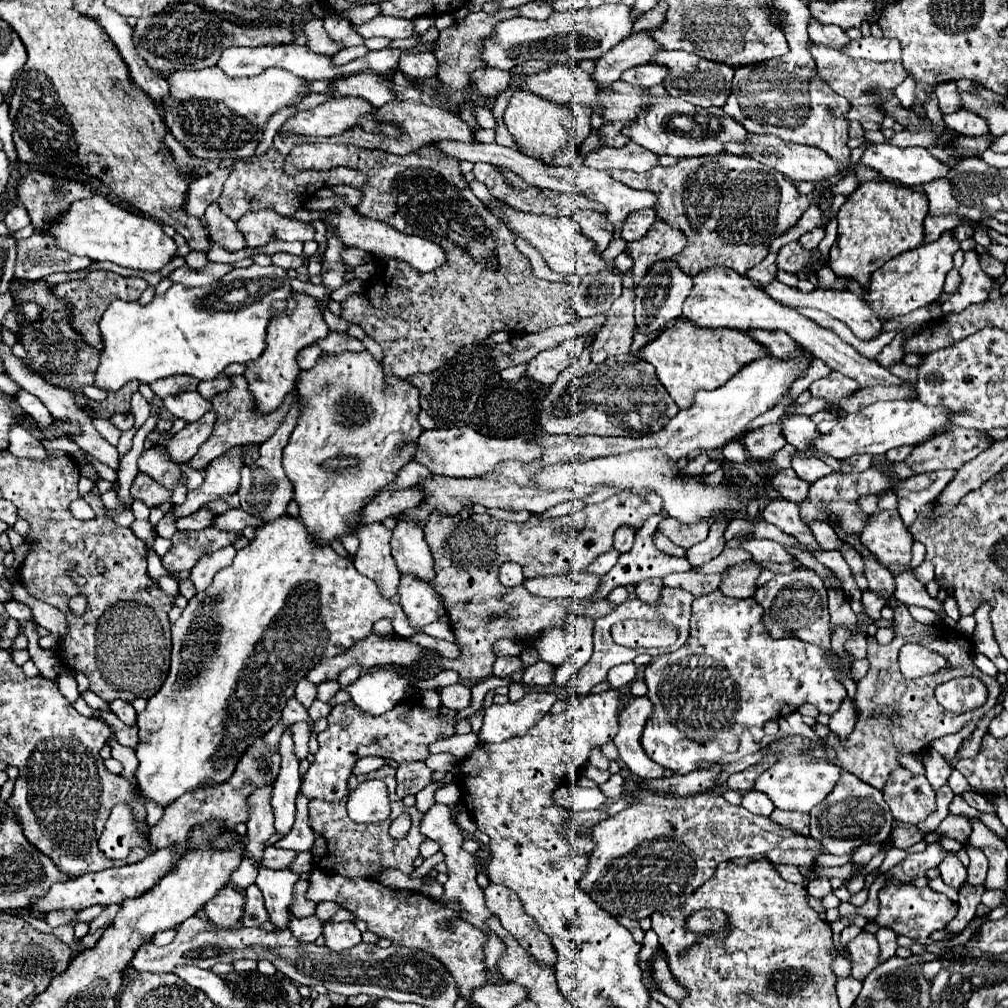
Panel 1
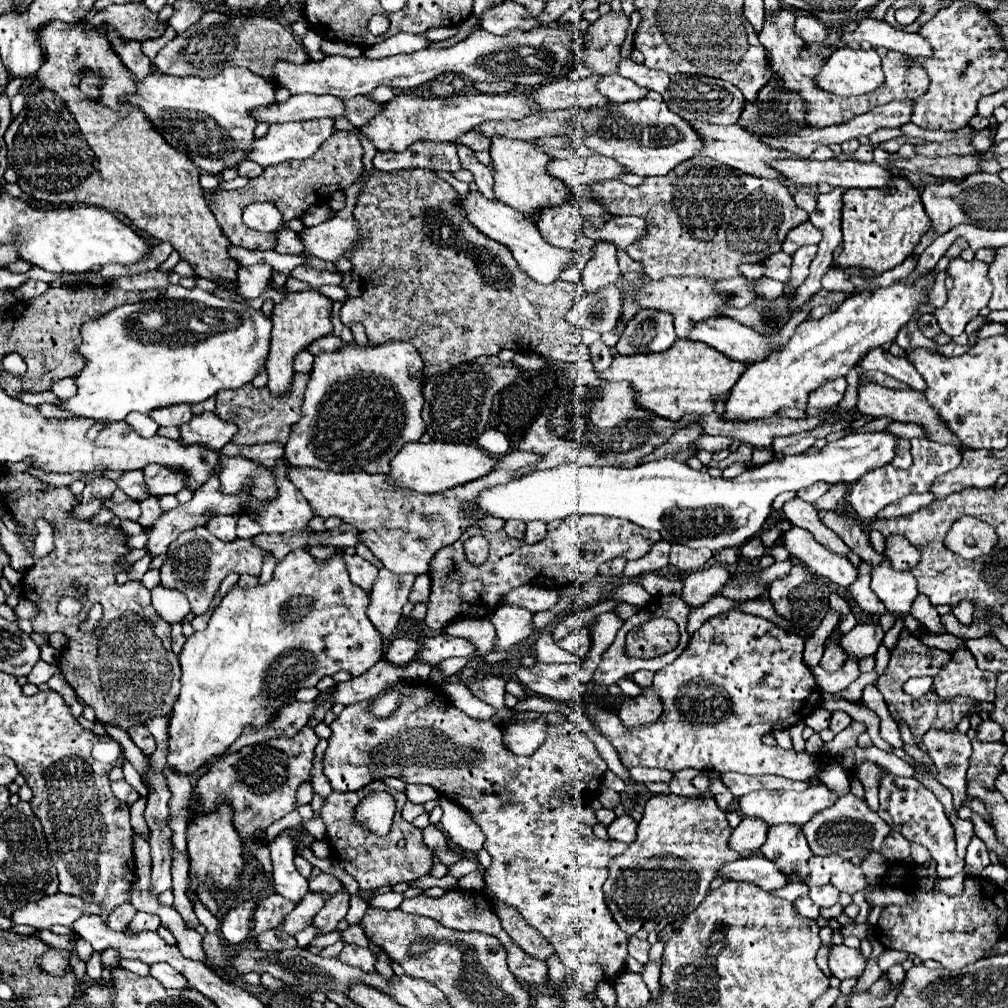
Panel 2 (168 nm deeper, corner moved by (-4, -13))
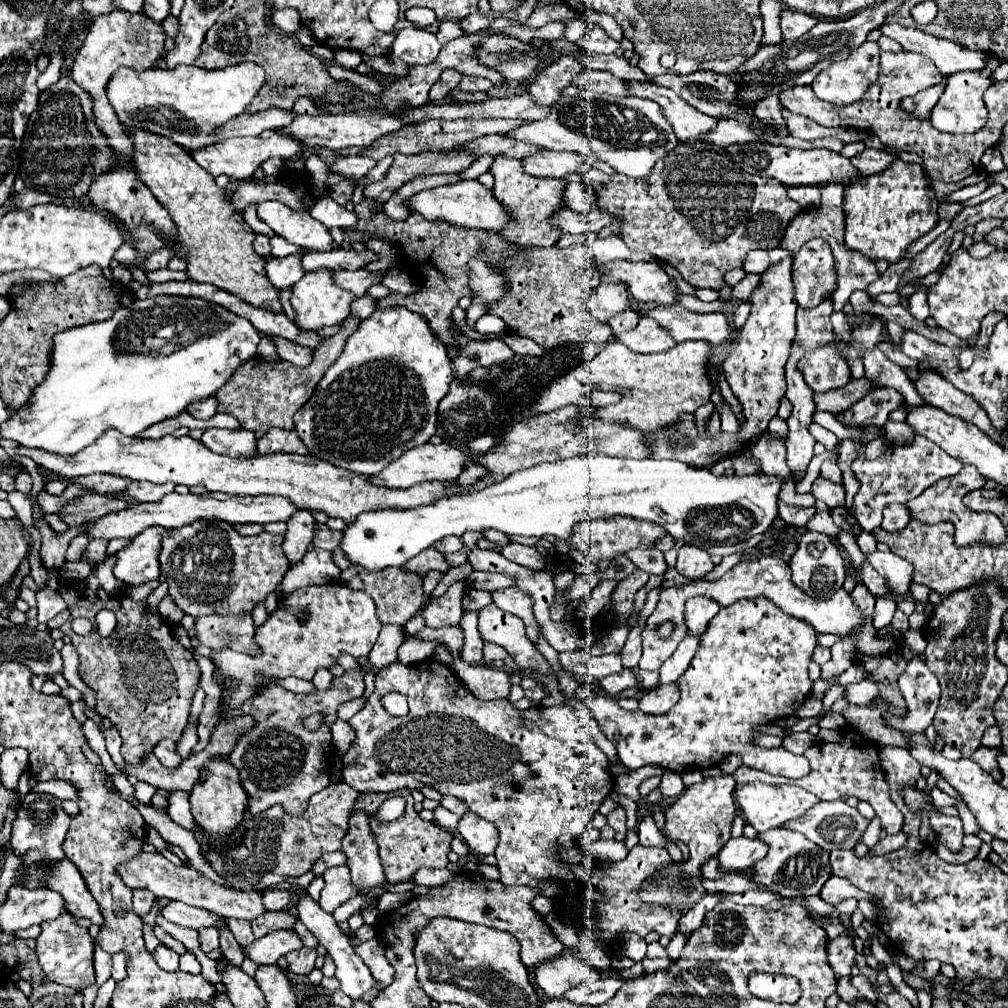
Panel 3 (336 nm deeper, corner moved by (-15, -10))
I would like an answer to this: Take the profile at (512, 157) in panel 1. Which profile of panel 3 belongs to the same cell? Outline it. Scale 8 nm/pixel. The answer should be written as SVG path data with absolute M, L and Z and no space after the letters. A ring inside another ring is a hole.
M628 307L628 309L620 311L618 315L614 315L614 317L612 317L612 319L610 319L606 325L608 325L608 327L612 327L614 335L622 335L622 333L632 331L632 329L636 327L638 319L640 319L640 315Z

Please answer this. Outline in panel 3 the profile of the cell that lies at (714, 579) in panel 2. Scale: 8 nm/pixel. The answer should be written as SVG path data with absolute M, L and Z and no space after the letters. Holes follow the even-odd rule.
M690 597L690 601L686 601L686 625L688 625L688 633L704 633L706 625L710 623L710 619L722 609L722 605L718 601L714 601L712 597Z

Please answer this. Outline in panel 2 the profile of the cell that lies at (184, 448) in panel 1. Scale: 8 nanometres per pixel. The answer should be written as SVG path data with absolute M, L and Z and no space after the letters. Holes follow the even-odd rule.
M151 464L143 470L145 486L151 496L163 496L163 494L177 494L185 486L185 476L181 472L175 472L165 466Z

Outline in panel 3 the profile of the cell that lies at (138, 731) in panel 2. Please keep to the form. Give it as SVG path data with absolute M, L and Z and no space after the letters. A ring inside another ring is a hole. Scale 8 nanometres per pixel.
M162 739L162 741L158 741L156 745L154 745L154 751L152 751L158 759L160 759L160 763L162 765L166 765L166 767L176 767L182 759L180 759L180 755L176 753L176 743L174 741L170 741L170 739Z

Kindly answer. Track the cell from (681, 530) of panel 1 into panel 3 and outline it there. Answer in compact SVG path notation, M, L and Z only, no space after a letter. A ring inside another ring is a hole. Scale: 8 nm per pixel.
M684 543L678 551L678 561L676 561L676 569L690 577L690 579L700 579L702 575L706 575L708 571L714 569L714 563L710 559L710 553L704 547L692 545L692 543Z

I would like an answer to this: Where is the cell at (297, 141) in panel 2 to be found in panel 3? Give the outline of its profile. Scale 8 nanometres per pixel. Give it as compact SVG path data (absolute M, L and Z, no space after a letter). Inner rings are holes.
M274 131L272 137L262 139L262 137L232 137L232 139L222 139L206 149L198 149L192 151L194 161L204 167L210 175L218 177L218 175L228 175L232 179L250 179L254 175L254 171L270 157L280 157L280 159L288 159L294 157L302 147L302 141L286 135L286 133L278 133Z

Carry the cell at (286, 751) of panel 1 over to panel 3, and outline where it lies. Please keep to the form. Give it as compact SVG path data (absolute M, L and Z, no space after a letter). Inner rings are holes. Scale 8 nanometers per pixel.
M298 889L296 893L296 913L298 913L298 919L312 931L312 935L320 941L320 945L326 947L328 955L334 959L336 963L336 979L340 981L340 989L352 997L352 999L360 999L362 993L366 993L366 989L372 989L376 987L376 979L372 977L370 969L364 965L364 961L360 961L360 957L354 953L354 947L350 945L350 939L340 931L340 927L336 925L334 917L330 913L324 913L324 909L320 909L318 901L312 899L312 895L306 891L306 889Z

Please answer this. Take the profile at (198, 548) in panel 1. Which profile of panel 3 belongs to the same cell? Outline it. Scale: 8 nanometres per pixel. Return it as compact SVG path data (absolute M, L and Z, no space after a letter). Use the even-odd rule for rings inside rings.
M198 521L196 525L184 525L184 529L166 531L158 559L162 575L170 585L170 595L184 613L194 617L212 613L250 613L258 601L264 601L266 595L276 589L284 573L290 569L290 563L282 551L282 541L282 535L270 533L242 537L226 521ZM188 541L206 541L200 543L194 553L194 571L190 577L182 571L182 565L172 561L176 553L188 553Z

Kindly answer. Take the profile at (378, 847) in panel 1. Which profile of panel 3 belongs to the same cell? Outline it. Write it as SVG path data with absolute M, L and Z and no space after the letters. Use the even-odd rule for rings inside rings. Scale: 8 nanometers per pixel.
M396 789L396 791L390 791L390 793L360 793L356 803L354 803L354 807L352 807L352 813L356 813L356 811L368 813L370 831L372 831L374 841L378 843L380 859L382 859L382 867L384 867L384 875L386 875L388 883L410 881L416 875L416 871L422 869L422 867L442 869L442 867L448 865L448 851L450 851L452 835L444 827L440 827L438 823L422 821L412 805L414 805L414 799L412 799L410 789ZM396 795L402 795L406 799L404 815L394 819L394 821L390 821L390 823L382 823L378 819L374 819L374 813L378 811L378 807L386 799L396 797Z

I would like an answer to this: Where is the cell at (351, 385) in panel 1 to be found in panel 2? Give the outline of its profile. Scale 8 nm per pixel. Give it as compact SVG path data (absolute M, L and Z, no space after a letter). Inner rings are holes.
M391 340L385 344L367 344L367 346L357 346L357 344L345 344L335 352L321 352L315 356L315 364L313 364L313 372L311 372L311 380L307 384L305 390L305 402L303 402L303 414L301 420L297 424L293 424L291 434L289 434L289 442L285 444L285 458L289 464L293 466L313 466L313 468L361 468L363 472L371 472L371 474L387 474L389 472L389 462L397 456L397 452L409 444L409 442L417 442L423 434L425 434L425 422L421 418L421 408L423 408L423 392L421 386L425 386L425 374L423 374L423 360L417 352L417 348L409 342L399 342L399 340Z

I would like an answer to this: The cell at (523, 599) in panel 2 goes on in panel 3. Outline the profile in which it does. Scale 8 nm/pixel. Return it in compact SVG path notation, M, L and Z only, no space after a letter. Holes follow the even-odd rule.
M506 587L506 589L492 591L492 599L494 599L494 603L502 611L520 617L524 621L526 629L536 627L536 619L534 619L534 613L532 613L534 599L528 593L524 593L522 589L518 589L518 587Z

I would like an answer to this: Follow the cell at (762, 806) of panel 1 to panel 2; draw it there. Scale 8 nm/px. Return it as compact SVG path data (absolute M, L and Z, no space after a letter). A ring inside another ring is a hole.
M743 818L743 822L733 830L729 846L739 856L751 856L765 844L765 836L767 836L767 824L763 824L763 820Z

